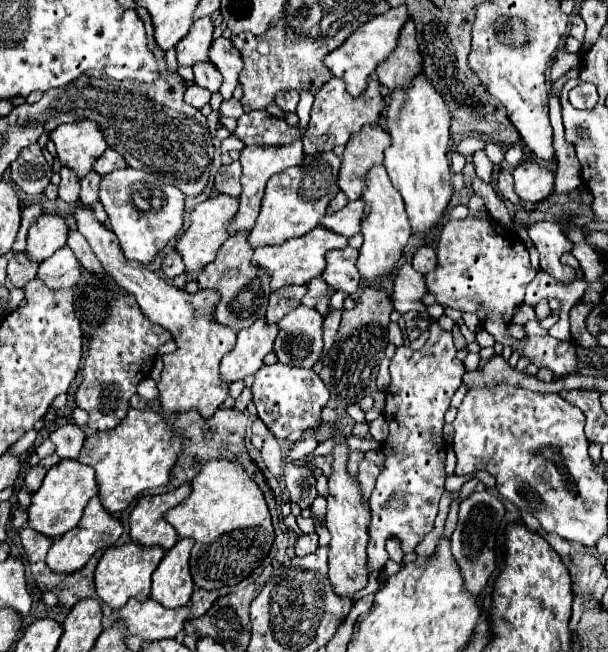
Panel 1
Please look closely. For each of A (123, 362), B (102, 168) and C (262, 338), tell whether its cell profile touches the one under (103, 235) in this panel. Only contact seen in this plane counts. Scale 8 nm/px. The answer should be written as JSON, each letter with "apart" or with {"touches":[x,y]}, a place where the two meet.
{"A":{"touches":[146,316]},"B":"apart","C":{"touches":[223,357]}}

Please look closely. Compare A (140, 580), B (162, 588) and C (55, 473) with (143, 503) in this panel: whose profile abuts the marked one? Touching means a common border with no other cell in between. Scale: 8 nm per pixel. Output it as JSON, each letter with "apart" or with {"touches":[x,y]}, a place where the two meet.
{"A":{"touches":[148,546]},"B":{"touches":[173,545]},"C":"apart"}

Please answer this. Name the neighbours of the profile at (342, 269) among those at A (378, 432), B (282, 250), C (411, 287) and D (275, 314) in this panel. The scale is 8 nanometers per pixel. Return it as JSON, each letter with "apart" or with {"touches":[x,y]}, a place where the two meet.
{"A":"apart","B":{"touches":[326,255]},"C":"apart","D":"apart"}

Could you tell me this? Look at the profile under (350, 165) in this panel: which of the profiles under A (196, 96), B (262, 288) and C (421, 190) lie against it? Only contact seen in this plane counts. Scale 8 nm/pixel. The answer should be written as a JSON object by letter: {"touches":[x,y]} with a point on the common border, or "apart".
{"A":"apart","B":"apart","C":{"touches":[388,146]}}

